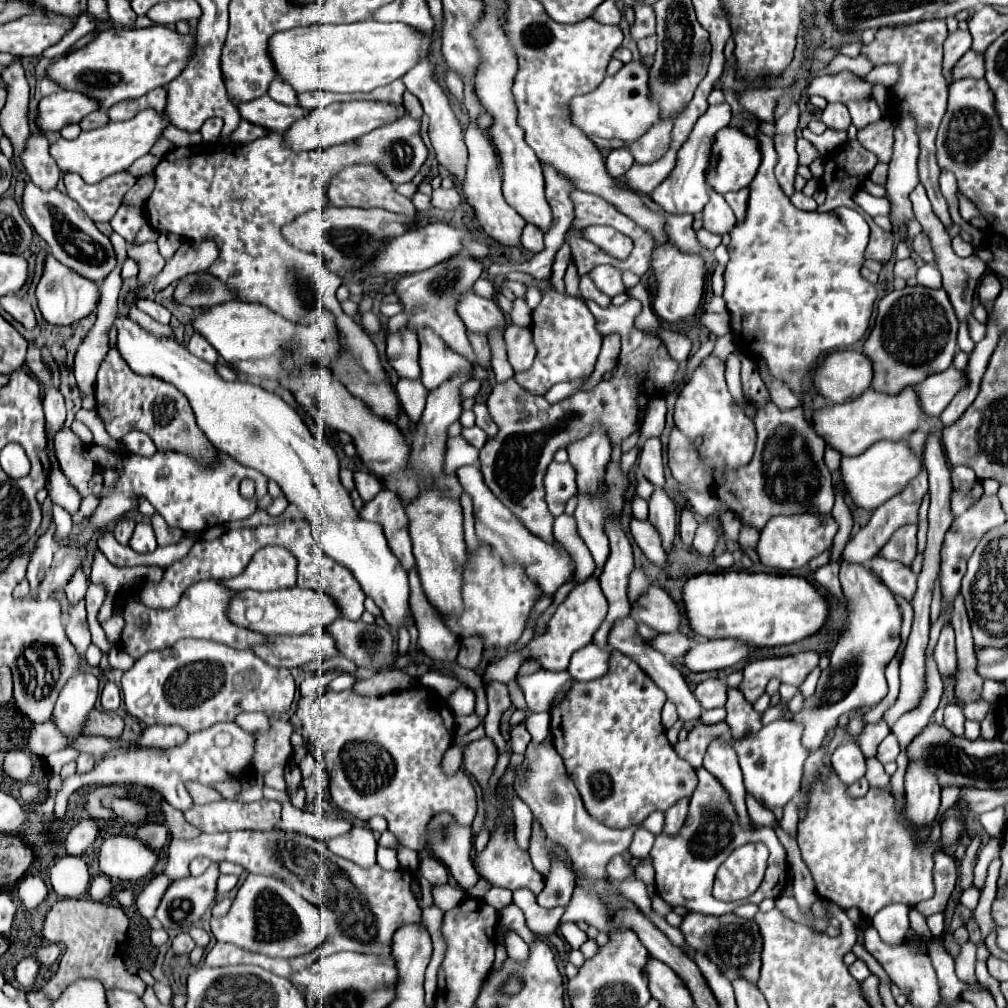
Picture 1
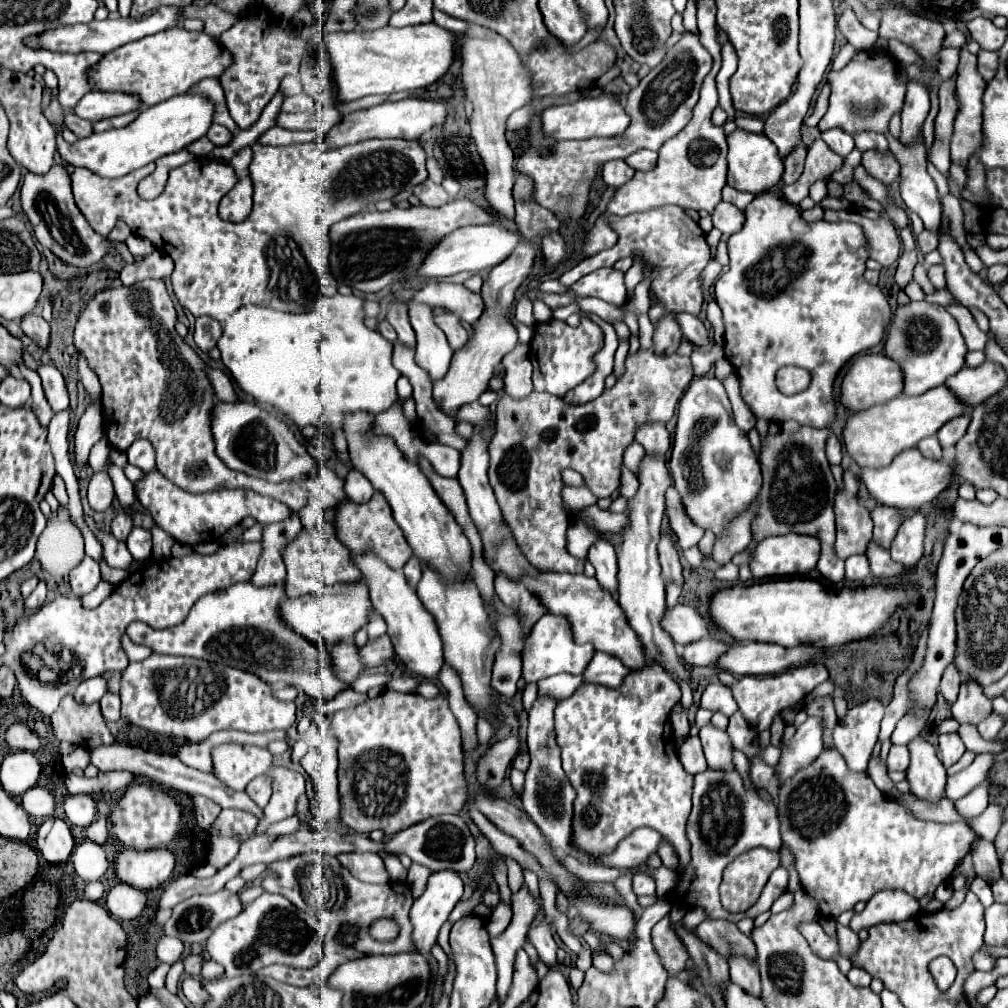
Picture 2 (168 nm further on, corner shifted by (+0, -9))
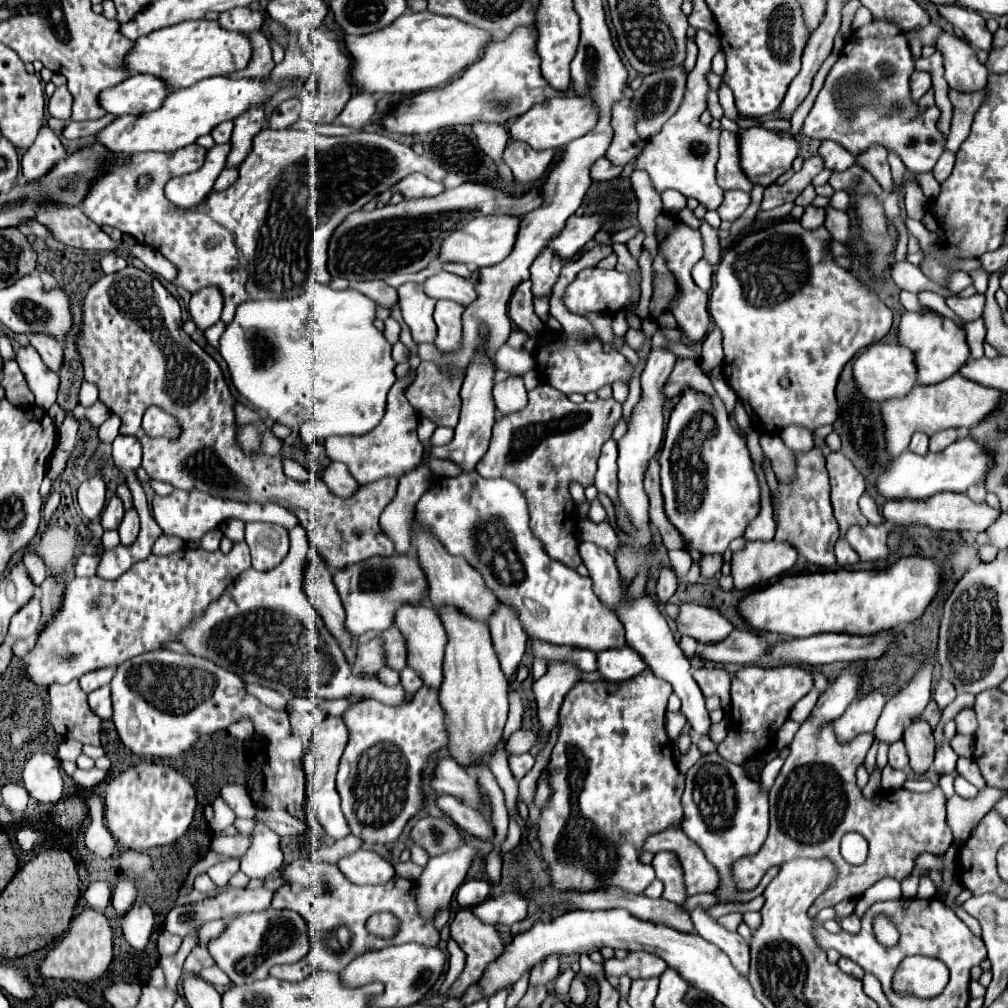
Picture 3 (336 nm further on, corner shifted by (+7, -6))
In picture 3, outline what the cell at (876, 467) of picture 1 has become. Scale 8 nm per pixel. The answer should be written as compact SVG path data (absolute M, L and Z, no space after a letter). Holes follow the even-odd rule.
M968 435L958 437L948 449L940 453L926 453L916 455L912 451L904 451L894 459L894 463L878 477L876 487L886 499L928 499L936 493L966 493L972 485L982 485L986 475L994 465L994 457L974 439Z

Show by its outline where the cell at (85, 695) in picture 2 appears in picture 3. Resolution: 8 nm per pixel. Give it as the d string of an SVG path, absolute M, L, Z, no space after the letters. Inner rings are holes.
M106 667L106 669L90 671L90 673L86 673L86 675L80 677L80 687L82 687L84 693L90 693L90 691L94 691L94 689L110 683L112 677L114 677L114 673L116 673L116 667Z

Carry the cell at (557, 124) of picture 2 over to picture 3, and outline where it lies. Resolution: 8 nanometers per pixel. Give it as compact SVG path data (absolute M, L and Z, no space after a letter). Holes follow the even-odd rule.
M556 97L538 105L532 105L530 111L526 111L522 117L518 117L510 127L510 137L514 141L524 141L532 149L558 149L566 143L586 135L594 129L598 121L596 107L590 99L582 97Z

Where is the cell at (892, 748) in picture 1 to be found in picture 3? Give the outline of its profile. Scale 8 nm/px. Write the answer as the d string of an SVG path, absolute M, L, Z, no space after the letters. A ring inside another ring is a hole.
M904 741L890 745L888 765L894 767L894 769L906 769L908 767L908 753L906 753L906 747L904 747Z

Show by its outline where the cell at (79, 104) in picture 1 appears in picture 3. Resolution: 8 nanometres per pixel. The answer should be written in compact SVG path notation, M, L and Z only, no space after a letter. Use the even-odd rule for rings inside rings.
M134 73L134 77L122 81L116 87L104 89L100 95L100 105L112 115L126 115L126 113L146 113L158 109L162 101L172 93L162 79L154 75Z

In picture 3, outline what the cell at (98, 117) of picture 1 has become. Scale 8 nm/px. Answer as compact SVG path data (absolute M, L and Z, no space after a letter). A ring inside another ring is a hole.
M66 85L56 87L54 95L48 99L48 111L50 111L52 117L64 119L64 121L70 119L70 113L72 113L72 95L70 95Z

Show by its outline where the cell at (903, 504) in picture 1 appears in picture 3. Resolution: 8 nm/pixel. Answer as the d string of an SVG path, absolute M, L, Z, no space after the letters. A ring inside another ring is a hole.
M864 493L864 495L860 497L860 509L862 509L864 517L866 517L872 525L880 525L880 523L884 521L884 519L882 519L882 515L878 513L878 507L876 507L874 499L872 499L868 493Z

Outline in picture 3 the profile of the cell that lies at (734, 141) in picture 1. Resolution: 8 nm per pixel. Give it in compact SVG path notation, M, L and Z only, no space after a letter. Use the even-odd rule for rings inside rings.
M750 127L740 135L740 165L750 181L768 187L792 167L792 161L800 155L800 149L800 143L788 131L768 131L762 127Z

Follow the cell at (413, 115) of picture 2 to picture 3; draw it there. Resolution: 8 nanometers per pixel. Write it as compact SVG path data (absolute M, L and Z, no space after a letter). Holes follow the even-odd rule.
M520 27L504 41L492 41L486 47L482 59L470 65L458 79L444 85L442 89L420 91L412 101L402 101L390 115L382 117L382 125L396 133L430 133L448 125L474 125L480 121L506 125L512 119L526 113L532 105L542 103L550 97L562 97L540 75L540 57L536 53L536 27Z

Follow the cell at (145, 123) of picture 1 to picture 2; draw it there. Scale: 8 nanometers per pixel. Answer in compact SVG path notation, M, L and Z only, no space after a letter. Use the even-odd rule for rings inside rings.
M173 96L157 106L145 108L137 120L119 130L91 134L73 144L65 142L61 133L56 134L57 152L63 164L73 168L89 168L105 178L121 178L165 154L183 150L189 142L205 136L213 120L213 104L203 96Z

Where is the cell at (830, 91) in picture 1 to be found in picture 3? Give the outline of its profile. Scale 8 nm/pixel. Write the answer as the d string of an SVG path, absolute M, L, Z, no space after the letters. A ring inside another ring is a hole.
M874 19L868 25L862 25L848 37L838 61L830 69L824 81L824 87L818 93L818 99L810 115L804 121L802 133L818 141L826 141L826 139L836 141L844 149L848 149L852 155L864 153L870 145L882 145L894 151L902 159L902 163L908 167L910 173L932 171L932 167L936 165L938 157L944 151L944 137L936 129L940 109L932 105L920 111L917 102L911 98L909 81L915 70L914 64L915 59L906 35L902 29L898 29L898 25L894 25L892 21L874 21Z

